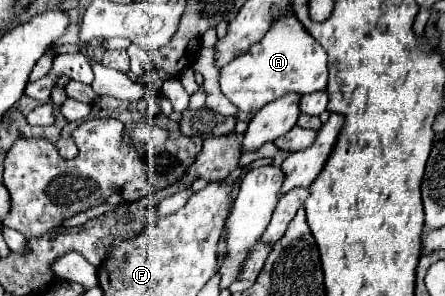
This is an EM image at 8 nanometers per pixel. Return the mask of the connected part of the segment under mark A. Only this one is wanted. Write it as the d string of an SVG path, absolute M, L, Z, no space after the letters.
M281 17L257 45L220 69L219 84L225 97L235 103L239 111L255 113L289 91L307 95L325 89L327 53L295 17Z

